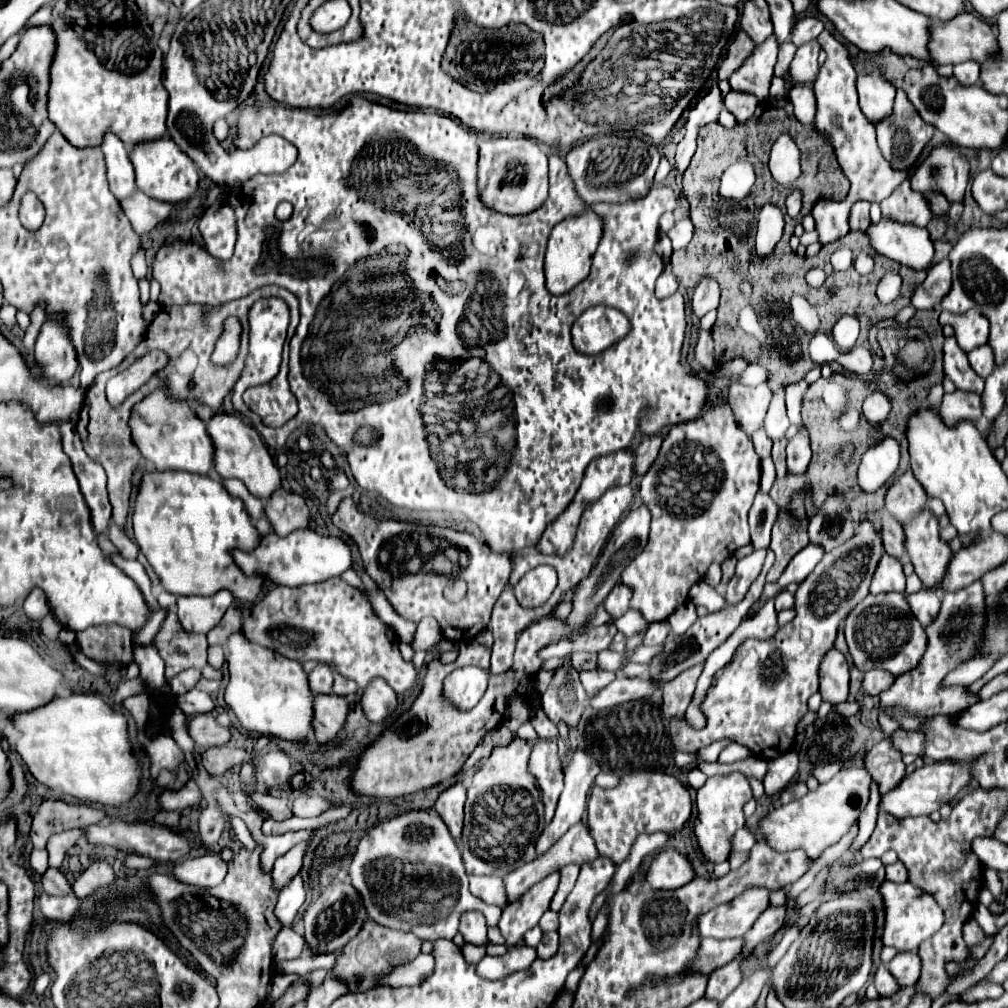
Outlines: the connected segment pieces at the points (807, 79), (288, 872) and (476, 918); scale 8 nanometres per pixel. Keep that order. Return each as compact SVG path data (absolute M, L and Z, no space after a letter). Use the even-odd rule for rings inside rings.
M818 41L806 43L806 45L796 49L794 61L790 65L794 83L804 85L804 83L814 83L816 81L816 77L818 77L818 51L820 51Z
M298 843L296 847L292 847L290 851L286 851L284 855L276 859L274 869L272 869L274 891L282 891L292 881L292 877L300 871L304 849L306 849L306 843Z
M464 913L462 915L462 923L460 923L460 933L464 935L464 939L468 943L474 945L484 945L488 943L486 937L486 919L482 913Z

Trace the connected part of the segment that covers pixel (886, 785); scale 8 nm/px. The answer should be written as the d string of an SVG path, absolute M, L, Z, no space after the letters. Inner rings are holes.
M890 739L876 743L866 755L866 769L880 783L880 793L894 789L906 775L906 765L902 763L902 753L890 745Z

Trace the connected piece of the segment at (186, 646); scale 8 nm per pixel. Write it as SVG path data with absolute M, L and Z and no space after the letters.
M174 609L168 611L168 615L162 621L152 643L156 645L160 657L164 659L164 665L166 665L164 689L168 689L170 679L176 677L180 671L190 669L190 667L202 669L208 663L206 635L204 633L186 633L182 629Z

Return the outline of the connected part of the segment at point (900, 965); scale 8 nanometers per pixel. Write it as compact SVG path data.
M916 951L896 953L894 959L890 961L888 969L900 987L914 985L914 981L918 981L918 977L920 977L920 957Z

